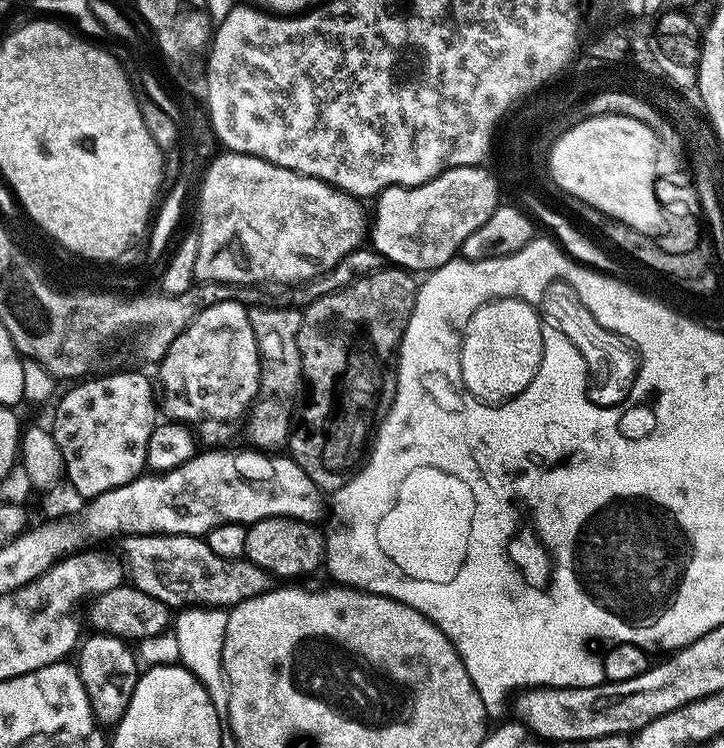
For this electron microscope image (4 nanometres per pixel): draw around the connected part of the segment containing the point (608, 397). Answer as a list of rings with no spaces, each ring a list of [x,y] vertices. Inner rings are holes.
[[[554,282],[554,286],[546,289],[546,295],[538,306],[543,319],[555,331],[560,332],[582,354],[588,367],[588,396],[601,408],[623,405],[626,397],[634,390],[636,377],[640,375],[642,354],[633,344],[629,344],[622,334],[602,326],[582,302],[578,302],[578,294],[565,286],[563,282]],[[549,320],[549,321],[548,321]]]

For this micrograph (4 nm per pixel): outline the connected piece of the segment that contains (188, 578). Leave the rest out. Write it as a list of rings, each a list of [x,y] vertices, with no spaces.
[[[126,536],[122,544],[131,587],[142,590],[142,594],[150,594],[150,598],[158,598],[158,602],[172,610],[189,606],[227,610],[247,596],[258,596],[270,588],[270,576],[264,569],[247,558],[231,560],[214,554],[207,539],[199,536]]]

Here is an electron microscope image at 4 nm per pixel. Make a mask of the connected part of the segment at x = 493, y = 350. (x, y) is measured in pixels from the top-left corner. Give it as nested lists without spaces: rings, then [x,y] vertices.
[[[504,297],[483,304],[471,316],[461,337],[460,361],[462,362],[463,382],[468,392],[474,394],[477,400],[490,404],[507,403],[510,397],[521,393],[530,384],[530,378],[534,378],[538,370],[545,335],[546,328],[542,323],[541,313],[526,301],[516,297]]]

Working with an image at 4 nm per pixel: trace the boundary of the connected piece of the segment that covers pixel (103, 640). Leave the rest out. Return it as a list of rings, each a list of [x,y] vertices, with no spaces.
[[[92,634],[92,637],[86,640],[78,648],[78,667],[86,698],[92,707],[92,717],[100,726],[114,726],[122,718],[122,714],[126,714],[126,706],[130,706],[136,679],[141,674],[138,656],[133,649],[131,652],[128,649],[131,647],[118,636]]]

